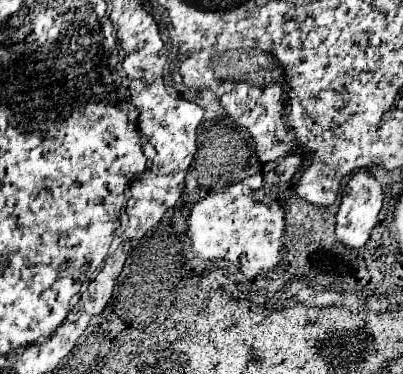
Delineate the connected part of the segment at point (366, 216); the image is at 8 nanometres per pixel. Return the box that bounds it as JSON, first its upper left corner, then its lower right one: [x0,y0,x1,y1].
[336,172,382,248]

